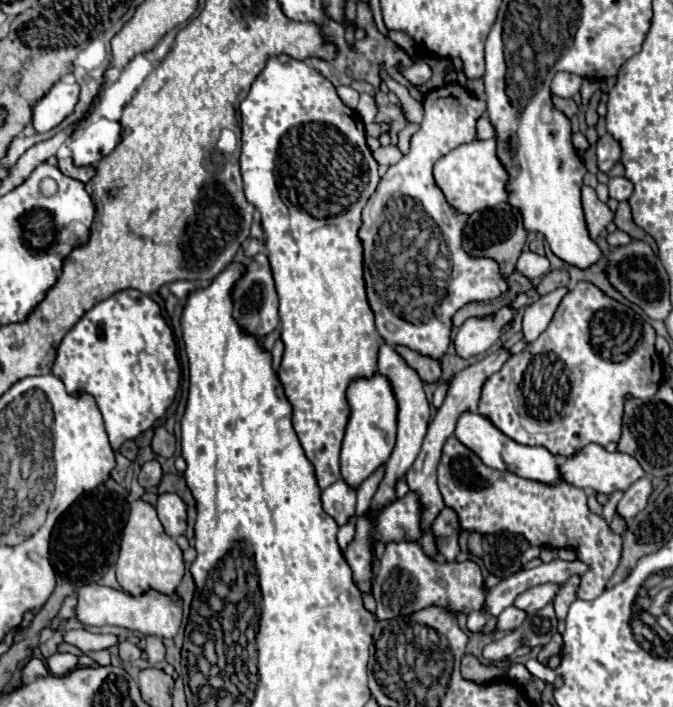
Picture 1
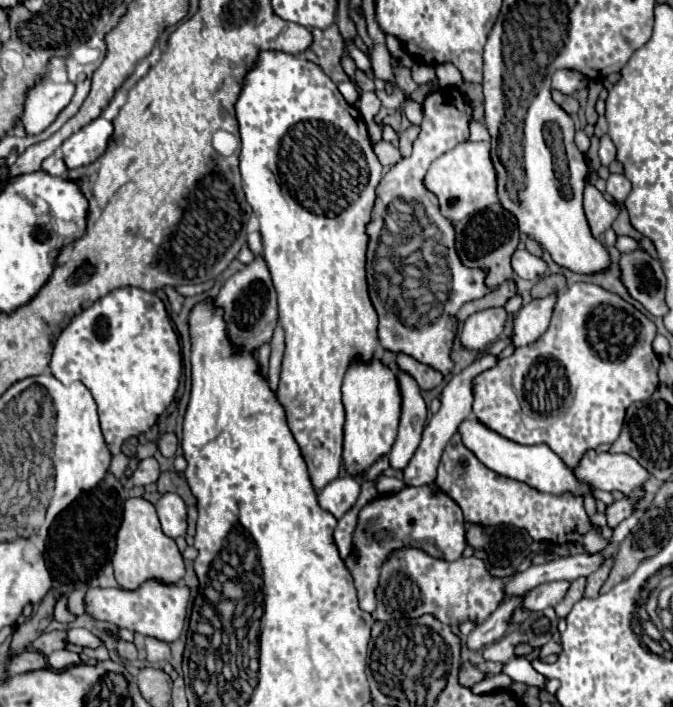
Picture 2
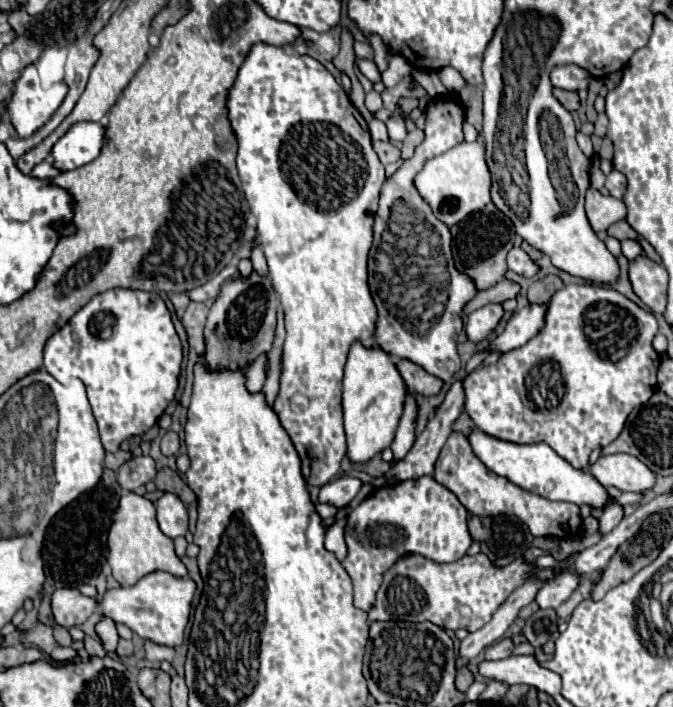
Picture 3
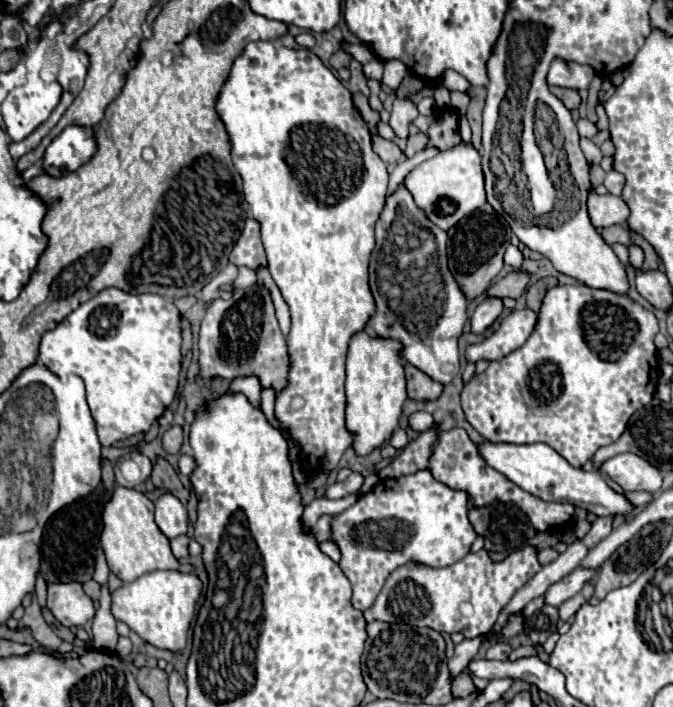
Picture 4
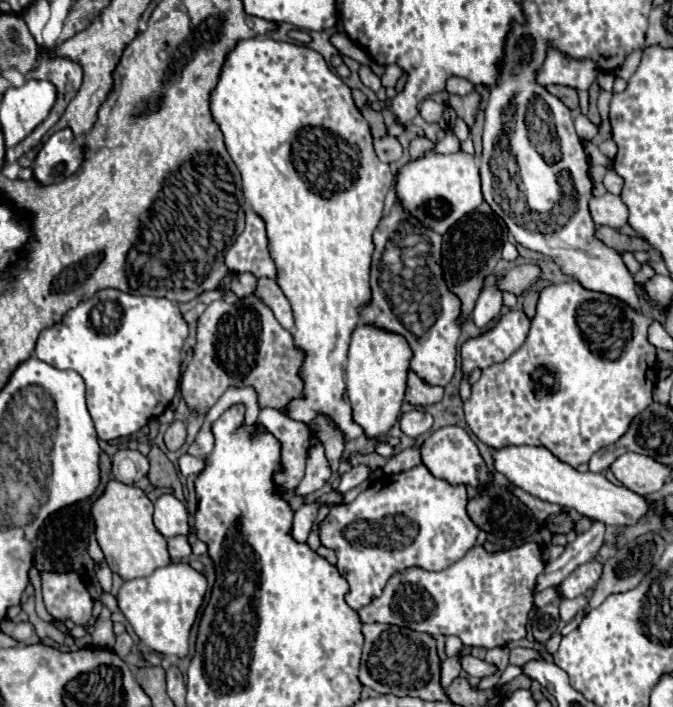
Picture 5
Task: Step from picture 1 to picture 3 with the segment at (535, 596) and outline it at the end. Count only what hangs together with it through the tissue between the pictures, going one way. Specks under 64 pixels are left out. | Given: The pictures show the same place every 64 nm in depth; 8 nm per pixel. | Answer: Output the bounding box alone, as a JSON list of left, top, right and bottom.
[536,572,582,608]

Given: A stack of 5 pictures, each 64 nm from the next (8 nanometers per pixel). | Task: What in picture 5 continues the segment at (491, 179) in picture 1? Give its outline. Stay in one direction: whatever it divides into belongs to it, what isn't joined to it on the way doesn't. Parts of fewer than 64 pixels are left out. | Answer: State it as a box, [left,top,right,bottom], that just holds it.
[396,152,482,234]

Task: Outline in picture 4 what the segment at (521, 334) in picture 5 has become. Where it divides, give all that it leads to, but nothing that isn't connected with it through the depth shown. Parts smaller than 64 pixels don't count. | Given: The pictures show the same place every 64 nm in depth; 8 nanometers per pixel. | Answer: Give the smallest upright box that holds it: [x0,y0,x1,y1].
[466,308,536,364]

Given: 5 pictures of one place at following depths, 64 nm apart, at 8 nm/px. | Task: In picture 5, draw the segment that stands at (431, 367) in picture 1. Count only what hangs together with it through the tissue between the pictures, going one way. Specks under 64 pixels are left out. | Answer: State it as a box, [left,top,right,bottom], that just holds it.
[404,372,442,406]

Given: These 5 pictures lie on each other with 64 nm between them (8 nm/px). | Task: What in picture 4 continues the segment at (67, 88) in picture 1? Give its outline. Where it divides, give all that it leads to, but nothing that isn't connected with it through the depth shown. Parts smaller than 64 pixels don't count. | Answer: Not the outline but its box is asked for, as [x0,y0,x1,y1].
[2,74,62,142]

